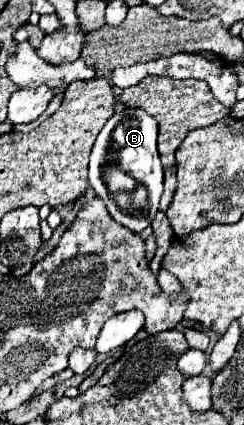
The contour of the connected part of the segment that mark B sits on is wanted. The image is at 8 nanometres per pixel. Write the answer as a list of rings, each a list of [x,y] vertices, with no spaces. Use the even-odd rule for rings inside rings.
[[[124,108],[124,110],[116,112],[104,124],[104,128],[100,130],[100,134],[96,138],[92,154],[90,154],[90,168],[88,168],[88,182],[90,182],[90,186],[94,188],[96,196],[104,200],[110,216],[118,224],[122,224],[124,228],[128,228],[132,232],[142,232],[144,228],[148,228],[152,218],[154,218],[154,214],[158,212],[158,202],[160,202],[160,194],[162,194],[164,174],[162,174],[162,164],[160,164],[160,156],[158,156],[158,148],[156,148],[156,138],[158,138],[158,124],[156,124],[156,120],[150,114],[146,114],[144,110],[138,110],[138,108]],[[106,152],[114,152],[114,158],[118,160],[122,170],[128,172],[138,184],[142,184],[148,190],[148,208],[144,212],[140,212],[138,216],[124,212],[112,200],[112,196],[110,196],[110,192],[108,192],[104,180],[102,180],[102,172],[104,172],[106,162],[108,162]]]

